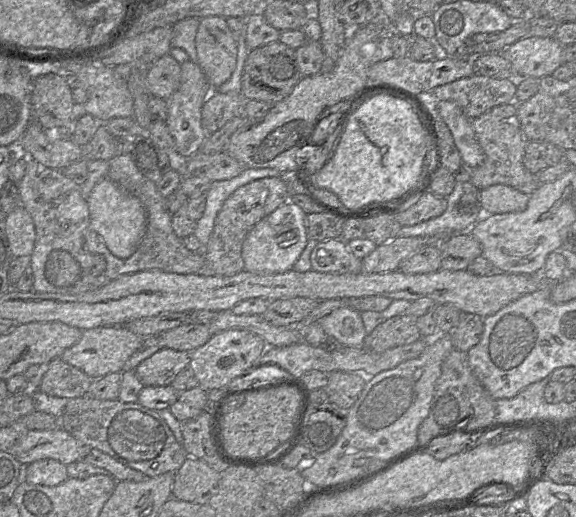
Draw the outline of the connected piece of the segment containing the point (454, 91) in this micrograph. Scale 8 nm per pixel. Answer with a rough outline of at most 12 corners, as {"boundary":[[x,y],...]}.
{"boundary":[[473,74],[438,86],[470,120],[515,100],[517,78]]}

